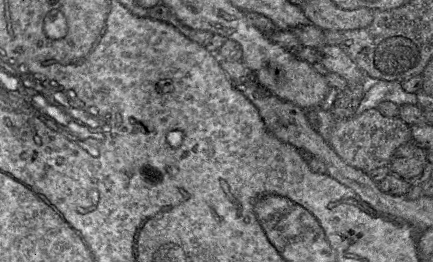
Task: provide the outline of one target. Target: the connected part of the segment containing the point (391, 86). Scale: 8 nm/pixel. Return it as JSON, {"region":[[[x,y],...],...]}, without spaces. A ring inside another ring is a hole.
{"region":[[[372,81],[369,82],[363,99],[361,100],[355,115],[360,115],[369,109],[375,109],[384,101],[390,101],[397,106],[405,104],[417,104],[417,96],[407,93],[402,89],[398,81]]]}

